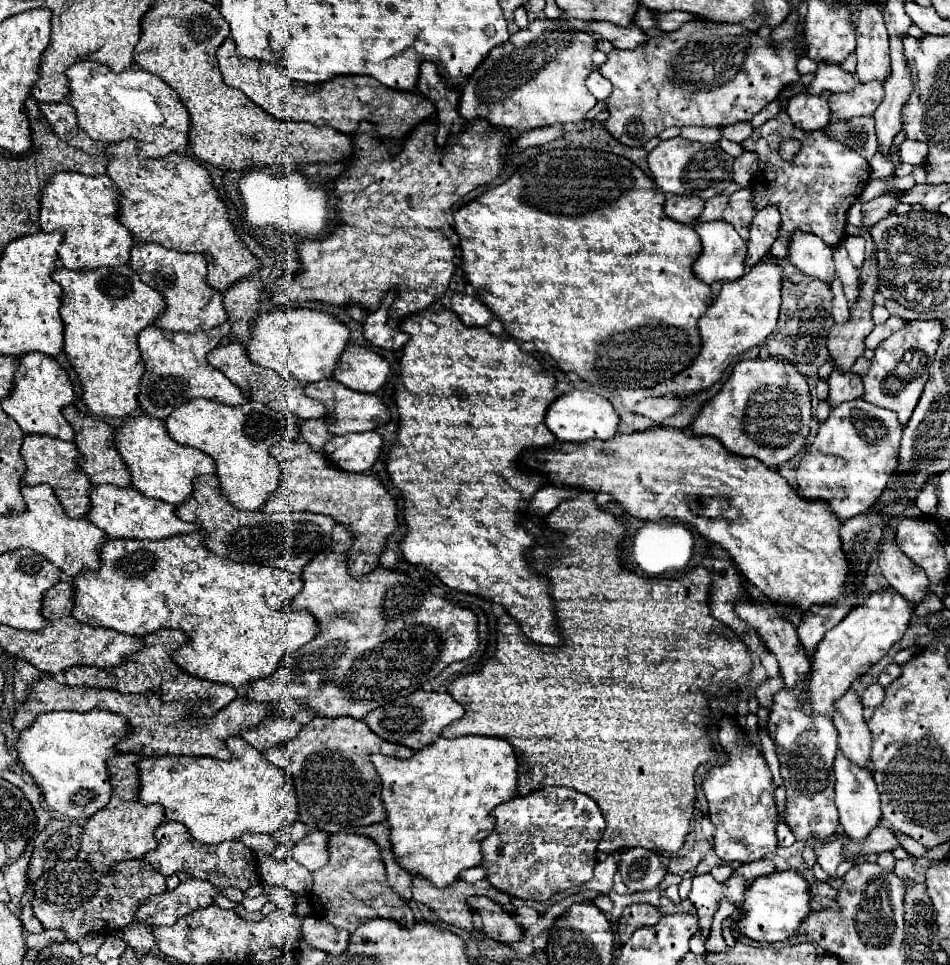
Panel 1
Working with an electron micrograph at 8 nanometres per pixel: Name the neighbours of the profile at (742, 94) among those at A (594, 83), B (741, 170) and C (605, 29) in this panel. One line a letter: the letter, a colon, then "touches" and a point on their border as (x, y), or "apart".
A: touches (608, 80)
B: apart
C: touches (633, 48)

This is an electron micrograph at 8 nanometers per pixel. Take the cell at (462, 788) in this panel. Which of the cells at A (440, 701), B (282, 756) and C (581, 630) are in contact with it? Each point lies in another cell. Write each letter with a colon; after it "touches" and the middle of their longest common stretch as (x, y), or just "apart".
A: touches (428, 744)
B: touches (379, 776)
C: touches (495, 737)

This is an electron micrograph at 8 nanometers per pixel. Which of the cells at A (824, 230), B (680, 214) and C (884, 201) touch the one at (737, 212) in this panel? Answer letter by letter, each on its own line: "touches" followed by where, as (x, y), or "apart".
A: touches (751, 199)
B: apart
C: apart

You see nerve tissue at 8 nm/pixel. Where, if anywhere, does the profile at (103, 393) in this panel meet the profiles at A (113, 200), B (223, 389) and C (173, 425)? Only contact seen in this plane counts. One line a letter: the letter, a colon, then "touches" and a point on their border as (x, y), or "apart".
A: touches (92, 267)
B: touches (143, 362)
C: apart

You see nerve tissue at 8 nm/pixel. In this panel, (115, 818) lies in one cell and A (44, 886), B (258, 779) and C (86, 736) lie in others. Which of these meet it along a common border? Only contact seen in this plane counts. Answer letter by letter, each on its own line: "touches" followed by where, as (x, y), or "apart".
A: touches (93, 866)
B: touches (139, 790)
C: touches (110, 784)

